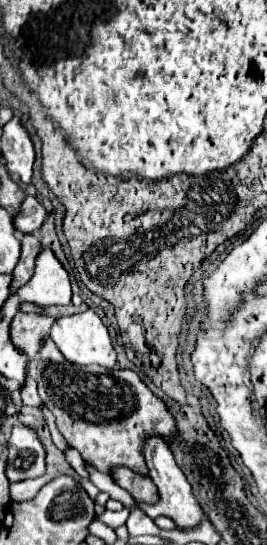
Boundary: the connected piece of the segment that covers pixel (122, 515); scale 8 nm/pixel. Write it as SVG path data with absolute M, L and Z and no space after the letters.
M124 507L121 511L105 510L105 512L101 516L97 516L96 519L115 529L125 524L129 513L130 509L128 507Z

